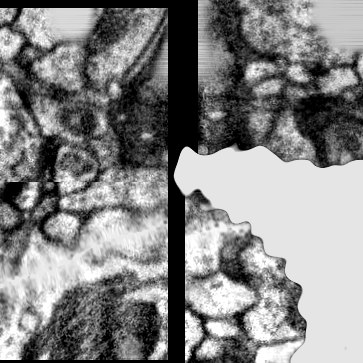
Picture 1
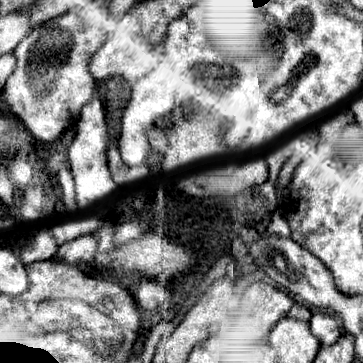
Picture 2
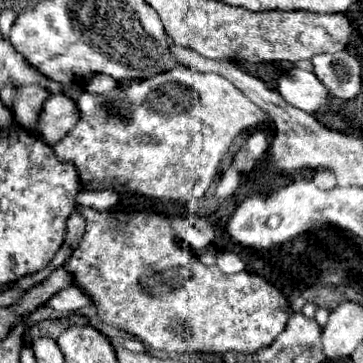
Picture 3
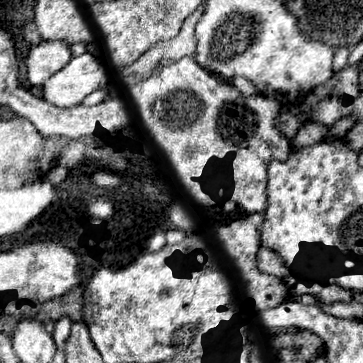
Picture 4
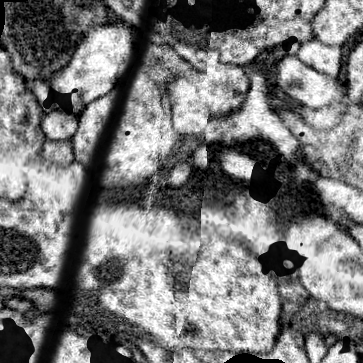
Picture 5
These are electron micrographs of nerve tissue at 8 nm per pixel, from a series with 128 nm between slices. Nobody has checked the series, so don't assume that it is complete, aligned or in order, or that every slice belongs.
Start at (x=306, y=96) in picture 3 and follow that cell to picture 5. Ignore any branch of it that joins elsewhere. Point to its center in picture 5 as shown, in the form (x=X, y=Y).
(x=313, y=88)

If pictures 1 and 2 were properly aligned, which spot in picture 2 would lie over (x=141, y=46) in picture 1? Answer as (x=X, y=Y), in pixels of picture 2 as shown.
(x=203, y=291)

